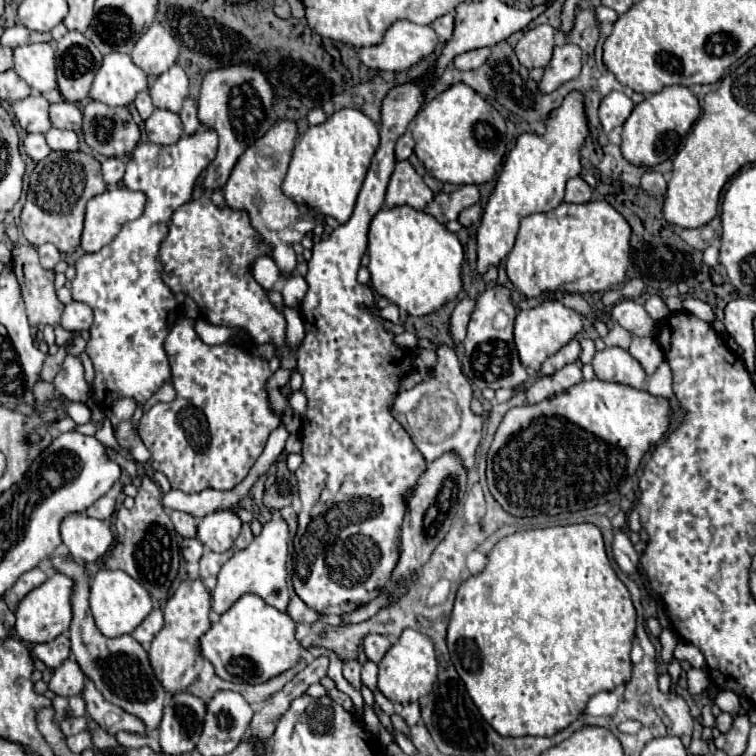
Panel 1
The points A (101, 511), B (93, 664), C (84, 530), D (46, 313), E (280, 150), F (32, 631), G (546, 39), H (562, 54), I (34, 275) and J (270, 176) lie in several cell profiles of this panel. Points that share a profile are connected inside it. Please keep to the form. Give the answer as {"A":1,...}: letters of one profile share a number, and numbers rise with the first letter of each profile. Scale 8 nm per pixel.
{"A":1,"B":2,"C":3,"D":4,"E":5,"F":6,"G":7,"H":8,"I":4,"J":5}

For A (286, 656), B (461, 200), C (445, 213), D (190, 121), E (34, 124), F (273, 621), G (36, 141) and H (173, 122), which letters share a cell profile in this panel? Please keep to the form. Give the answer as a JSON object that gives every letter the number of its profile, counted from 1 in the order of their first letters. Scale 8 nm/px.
{"A":1,"B":2,"C":2,"D":3,"E":4,"F":1,"G":5,"H":6}

